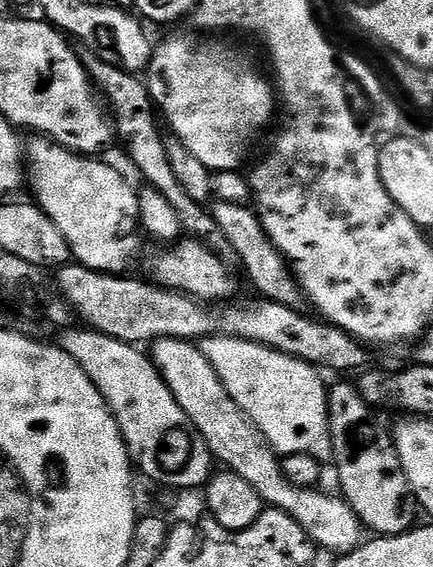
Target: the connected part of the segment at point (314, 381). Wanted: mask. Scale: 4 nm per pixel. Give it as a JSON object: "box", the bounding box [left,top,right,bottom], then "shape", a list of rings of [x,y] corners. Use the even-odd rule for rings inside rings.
{"box":[198,335,332,461],"shape":[[[210,335],[207,339],[199,340],[198,346],[200,352],[210,361],[210,365],[214,365],[214,373],[218,373],[230,397],[234,397],[234,401],[248,414],[277,455],[283,457],[304,451],[321,461],[331,460],[332,434],[328,428],[329,388],[326,383],[324,387],[324,379],[320,376],[323,374],[313,364],[295,359],[293,355],[276,351],[272,347],[265,347],[263,343],[252,343],[249,339],[229,335]]]}

